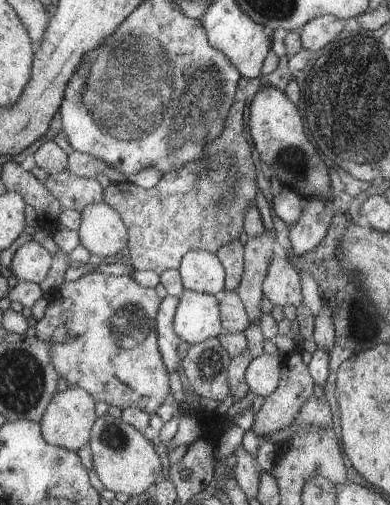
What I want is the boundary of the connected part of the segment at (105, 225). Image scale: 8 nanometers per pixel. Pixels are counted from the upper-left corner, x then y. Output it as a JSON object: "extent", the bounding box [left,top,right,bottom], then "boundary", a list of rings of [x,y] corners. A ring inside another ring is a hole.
{"extent":[77,201,130,258],"boundary":[[[105,201],[86,205],[77,231],[81,244],[92,255],[102,258],[120,253],[130,241],[127,224],[119,212]]]}

